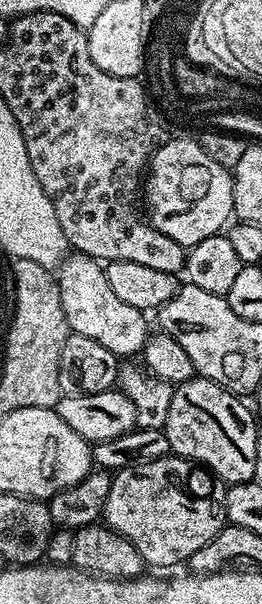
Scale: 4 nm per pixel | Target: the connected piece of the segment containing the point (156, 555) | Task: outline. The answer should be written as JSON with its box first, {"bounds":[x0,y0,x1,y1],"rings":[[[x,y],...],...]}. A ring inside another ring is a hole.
{"bounds":[103,454,226,568],"rings":[[[169,454],[142,462],[134,466],[119,469],[112,477],[110,494],[106,497],[103,523],[113,528],[122,538],[126,538],[142,554],[145,565],[156,568],[172,568],[175,564],[183,565],[192,557],[194,550],[202,550],[218,530],[226,527],[224,505],[219,499],[211,500],[208,496],[191,496],[188,493],[189,461],[183,456]]]}

